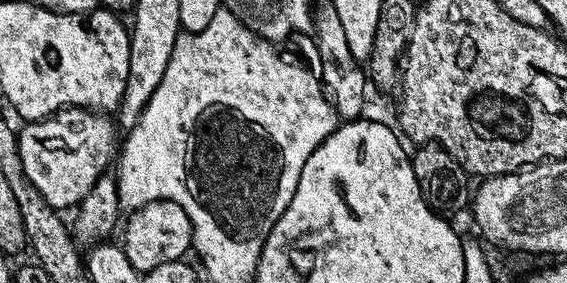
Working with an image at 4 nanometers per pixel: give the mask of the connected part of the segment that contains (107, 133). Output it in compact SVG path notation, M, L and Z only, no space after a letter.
M66 107L52 117L29 121L24 126L25 128L20 128L17 144L23 169L27 173L27 181L31 181L31 185L35 185L39 193L43 193L45 200L58 209L73 209L81 204L91 185L95 185L95 181L99 181L99 177L110 170L119 151L119 131L114 120L108 114L94 113L83 107Z

